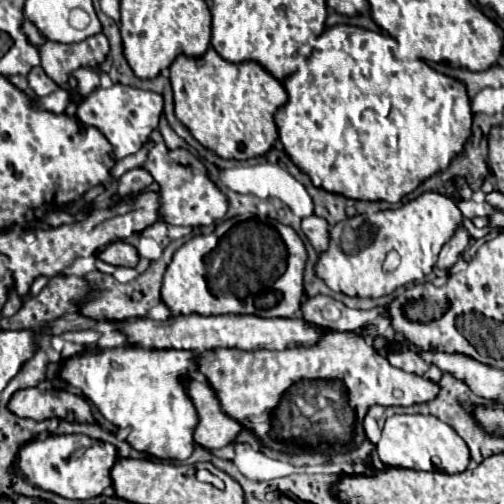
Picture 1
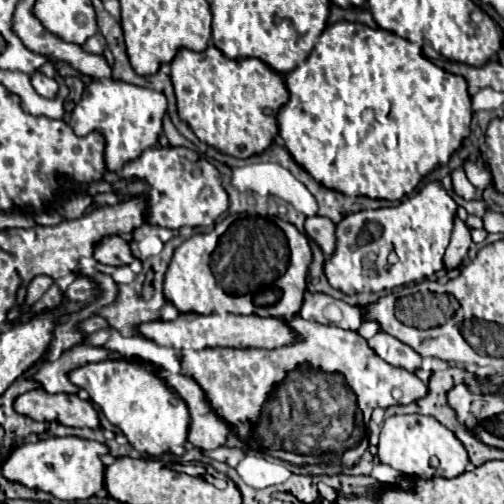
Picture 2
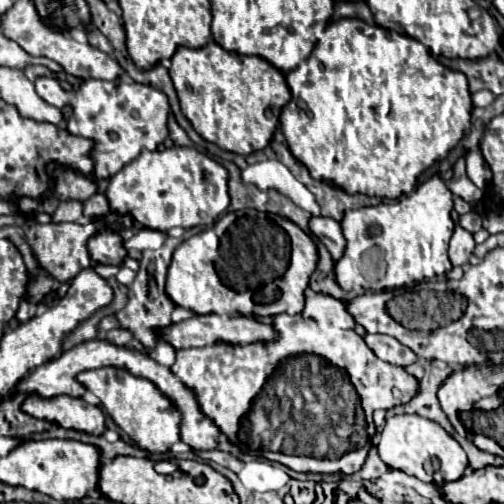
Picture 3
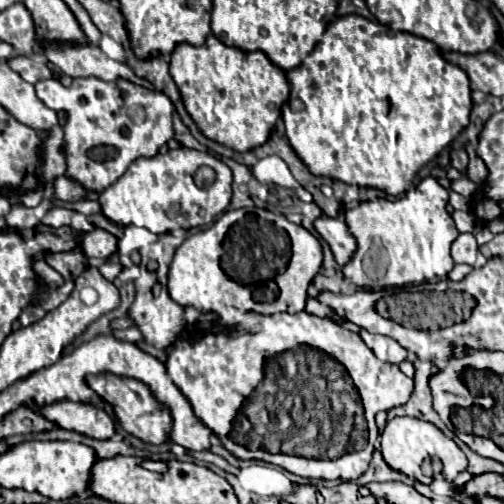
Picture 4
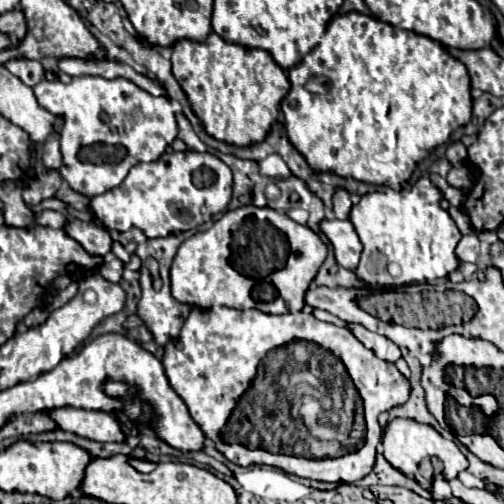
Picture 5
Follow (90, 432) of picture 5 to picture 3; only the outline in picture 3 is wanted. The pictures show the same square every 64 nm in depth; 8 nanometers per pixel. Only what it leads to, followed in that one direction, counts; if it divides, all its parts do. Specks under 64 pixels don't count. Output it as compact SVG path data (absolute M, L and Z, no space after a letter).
M32 394L22 402L20 408L24 408L24 412L28 412L30 416L56 422L64 428L74 428L98 436L106 430L102 410L98 406L84 402L82 398L72 398L72 396L42 398Z

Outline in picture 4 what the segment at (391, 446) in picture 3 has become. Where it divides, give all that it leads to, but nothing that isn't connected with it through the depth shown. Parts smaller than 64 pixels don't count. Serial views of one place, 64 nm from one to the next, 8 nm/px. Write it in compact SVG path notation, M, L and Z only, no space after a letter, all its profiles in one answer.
M400 416L400 418L388 420L384 432L380 434L380 452L382 452L384 462L390 468L394 468L394 470L398 470L398 472L402 472L406 476L412 476L412 478L416 478L420 482L426 482L426 476L422 472L422 462L426 458L432 458L432 456L440 458L440 462L444 466L442 474L444 474L444 478L448 482L454 482L456 476L462 470L466 470L466 466L468 466L468 460L466 460L464 452L458 448L458 444L452 438L444 436L442 430L436 428L434 424L424 422L420 418L410 418L410 416Z

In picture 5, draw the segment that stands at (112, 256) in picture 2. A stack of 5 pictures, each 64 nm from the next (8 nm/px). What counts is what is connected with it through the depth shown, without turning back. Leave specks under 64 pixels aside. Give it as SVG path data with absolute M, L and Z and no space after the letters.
M70 220L66 226L68 236L72 236L76 242L82 244L82 248L90 256L106 256L112 250L112 236L100 222L82 222L82 220Z

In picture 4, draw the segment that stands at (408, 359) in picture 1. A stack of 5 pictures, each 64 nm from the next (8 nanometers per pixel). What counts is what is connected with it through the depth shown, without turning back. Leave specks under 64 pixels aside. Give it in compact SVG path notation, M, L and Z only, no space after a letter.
M366 330L360 332L364 344L384 362L390 362L390 364L400 364L404 360L408 360L408 352L396 344L396 340L388 338L388 336L380 336L380 334L370 334Z

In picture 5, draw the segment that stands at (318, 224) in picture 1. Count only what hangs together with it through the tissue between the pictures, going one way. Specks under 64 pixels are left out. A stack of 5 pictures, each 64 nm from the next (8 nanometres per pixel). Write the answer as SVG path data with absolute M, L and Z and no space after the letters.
M338 218L322 220L320 230L330 240L330 244L336 252L338 264L348 268L348 270L356 268L360 252L362 252L362 244L356 236L356 230L352 228L352 222L350 220L338 220Z

